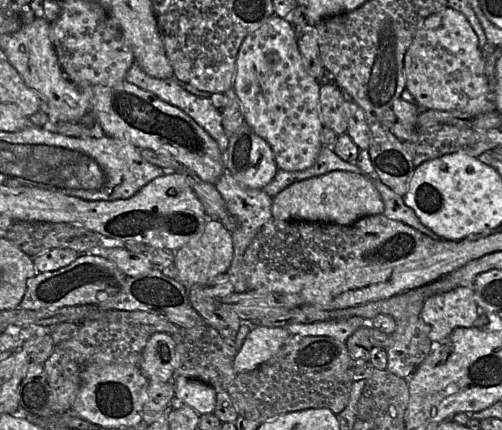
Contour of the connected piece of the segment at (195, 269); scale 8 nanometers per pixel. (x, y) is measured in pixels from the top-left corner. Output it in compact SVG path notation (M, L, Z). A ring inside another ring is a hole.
M208 220L203 233L175 252L178 280L185 286L199 286L227 272L233 258L232 234L218 220Z

